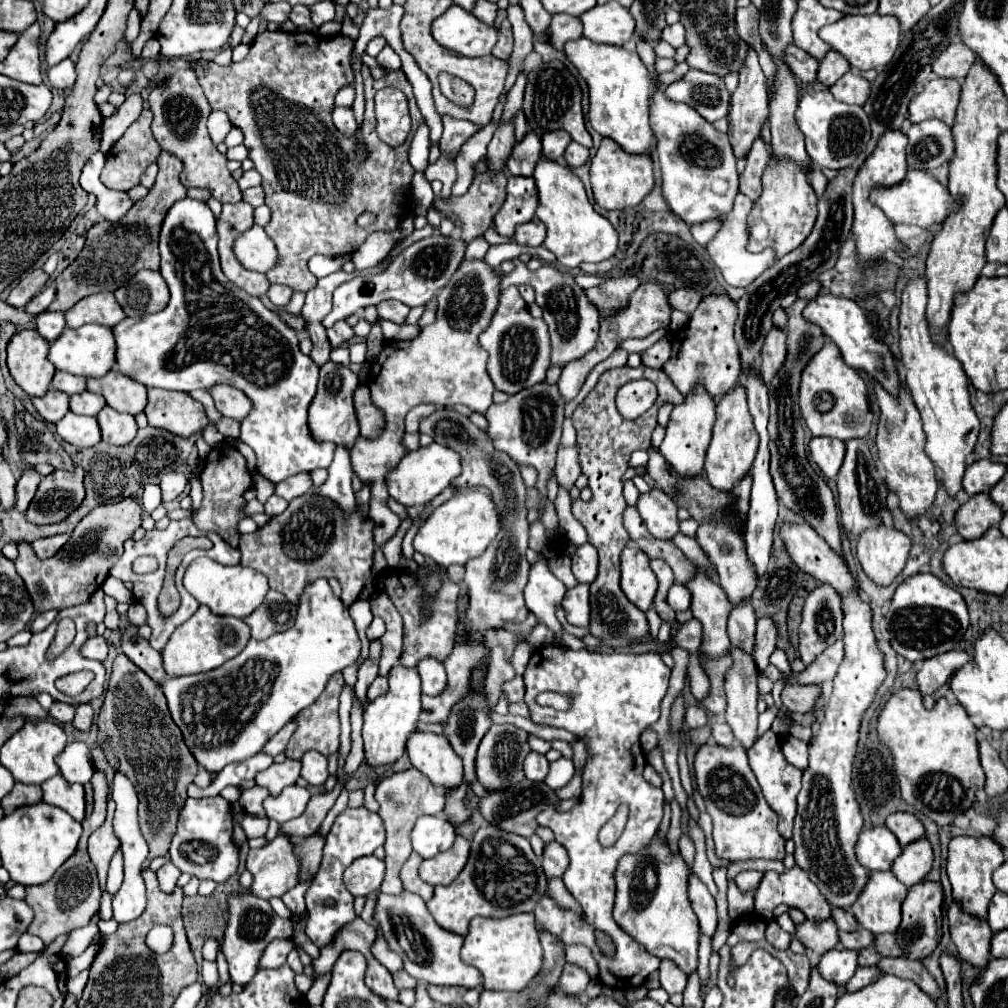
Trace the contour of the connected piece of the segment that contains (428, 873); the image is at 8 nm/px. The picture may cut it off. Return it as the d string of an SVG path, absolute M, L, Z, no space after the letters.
M458 835L450 851L438 853L436 857L422 861L418 869L420 879L426 881L428 885L450 885L466 865L468 853L470 853L470 841Z

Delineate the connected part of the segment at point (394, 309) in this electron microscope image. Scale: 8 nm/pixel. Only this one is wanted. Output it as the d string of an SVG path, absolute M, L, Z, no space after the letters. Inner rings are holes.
M382 301L378 307L378 315L382 319L388 319L388 321L394 321L394 323L404 323L408 313L410 313L410 307L406 307L404 303L398 303L398 301Z

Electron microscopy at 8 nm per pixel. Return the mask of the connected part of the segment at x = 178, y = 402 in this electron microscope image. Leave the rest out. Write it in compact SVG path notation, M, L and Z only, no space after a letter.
M148 389L148 405L144 413L150 425L162 427L180 437L190 437L210 423L202 403L184 391Z

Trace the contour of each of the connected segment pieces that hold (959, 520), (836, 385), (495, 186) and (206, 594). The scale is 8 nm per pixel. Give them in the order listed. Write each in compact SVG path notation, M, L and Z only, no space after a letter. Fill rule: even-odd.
M980 493L970 497L956 511L956 527L964 539L980 539L990 527L998 527L1002 515L1002 507L998 507L988 493Z
M826 343L802 371L800 409L806 427L814 437L836 437L842 441L866 437L872 425L866 381L858 371L848 367L834 343Z
M482 173L476 175L470 189L459 197L451 197L448 201L437 198L436 208L445 217L458 215L464 223L462 241L472 241L490 227L494 213L504 203L506 197L506 175L498 173Z
M200 557L186 569L184 587L194 599L198 599L200 605L210 607L212 613L244 619L262 605L262 601L268 593L268 579L262 573L258 573L250 567L244 567L244 565L226 567L226 565L220 565L212 559Z

